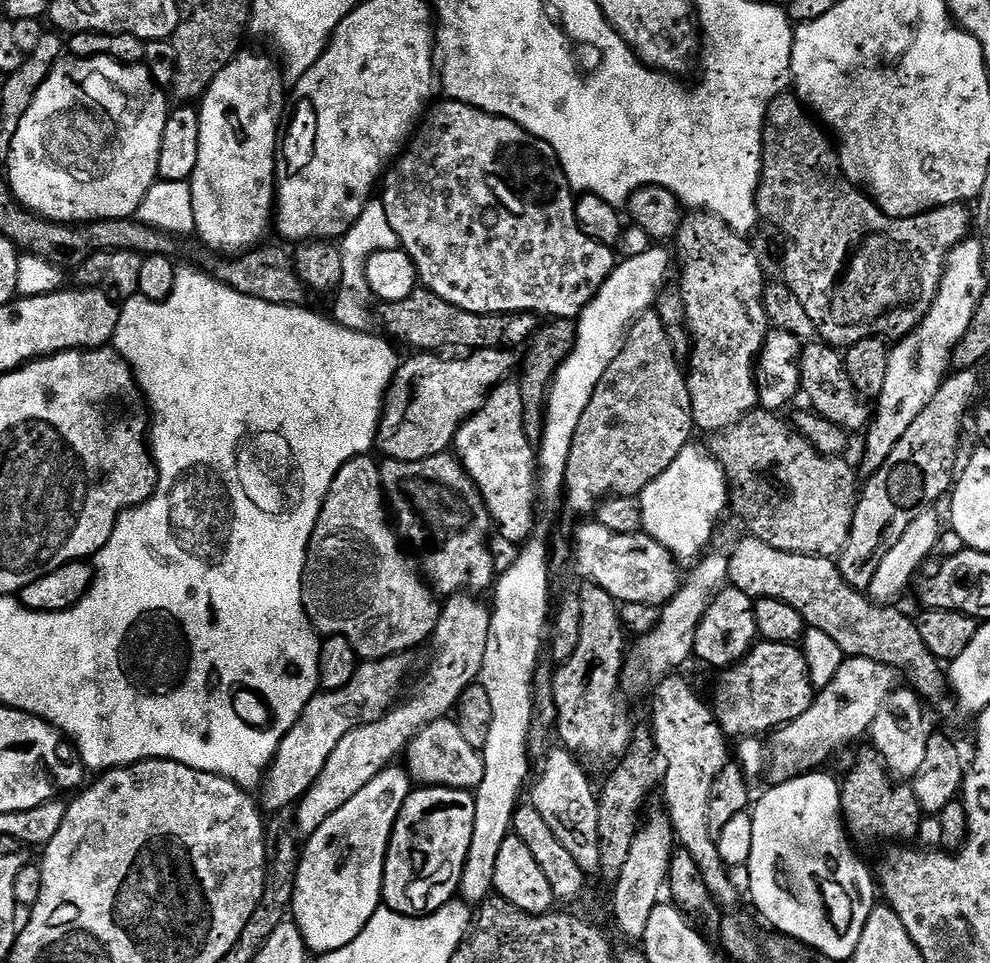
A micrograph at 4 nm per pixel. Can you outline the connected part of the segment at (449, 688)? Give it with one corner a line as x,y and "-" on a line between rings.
467,591
457,592
443,601
438,626
430,641
430,648
436,653
432,656
428,673
420,680
420,693
410,697
405,704
400,702
389,708
382,718
350,730
350,734
346,734
346,738
334,746
334,754
326,758
322,772
314,778
312,785
295,805
294,828
301,837
312,836
314,830
318,830
318,826
322,826
322,822
334,814
334,810
341,808
351,796
362,790
362,786
366,786
366,782
389,767
393,761
391,759
407,749
418,730
430,722
445,719
457,707
466,688
479,681
492,616
491,607
487,603
484,605
480,599
479,595

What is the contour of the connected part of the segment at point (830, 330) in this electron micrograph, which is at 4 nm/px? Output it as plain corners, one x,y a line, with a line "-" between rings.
781,94
774,98
774,102
770,102
764,134
764,169
760,172
760,191
756,197
756,207
759,215
763,219
765,216
768,219
765,221
769,225
779,228
781,233
788,239
784,250
783,283
797,296
798,301
802,302
803,309
809,314
810,320
814,322
817,337
823,343
844,350
858,342
873,338
887,338
889,341
895,342
905,336
909,336
926,318
926,314
930,310
940,289
942,274
944,273
944,263
947,262
948,255
962,241
969,239
970,232
968,232
968,227
972,224
972,216
967,212
967,207
964,204
947,204
941,208
934,208
930,212
923,212
921,216
911,216
905,220
890,218
874,201
868,199
860,189
855,188
844,177
844,171
840,165
840,153
834,147
833,141
829,139
826,132
826,137
824,137
823,131
825,132
825,129
809,115
804,105
800,103
799,96
795,94

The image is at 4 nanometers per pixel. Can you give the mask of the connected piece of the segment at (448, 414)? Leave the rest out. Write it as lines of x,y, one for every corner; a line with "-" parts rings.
482,348
476,351
473,351
471,354
464,354
461,360
443,360
443,355
440,354
416,354
413,360
408,360
397,367
394,378
388,384
388,392
384,396
384,409
380,415
380,425
376,428
376,443
375,447
380,448
381,457
390,459
390,460
401,460
402,462
418,462
422,458
430,458
431,456
437,456
443,452
448,452
449,449
453,447
456,434
460,429
461,425
465,423
471,416
478,411
478,409
484,406
484,403
488,400
488,395
492,393
492,389
499,386
499,384
505,383
509,379
508,376
513,375
514,369
517,367
518,360
516,360
511,351
506,348

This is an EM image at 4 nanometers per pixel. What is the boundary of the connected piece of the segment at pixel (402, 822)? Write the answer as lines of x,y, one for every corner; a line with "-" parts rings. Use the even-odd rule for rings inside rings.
420,786
408,793
384,863
382,900
387,908
403,916
426,916
453,903
470,853
474,818
475,798
471,791

